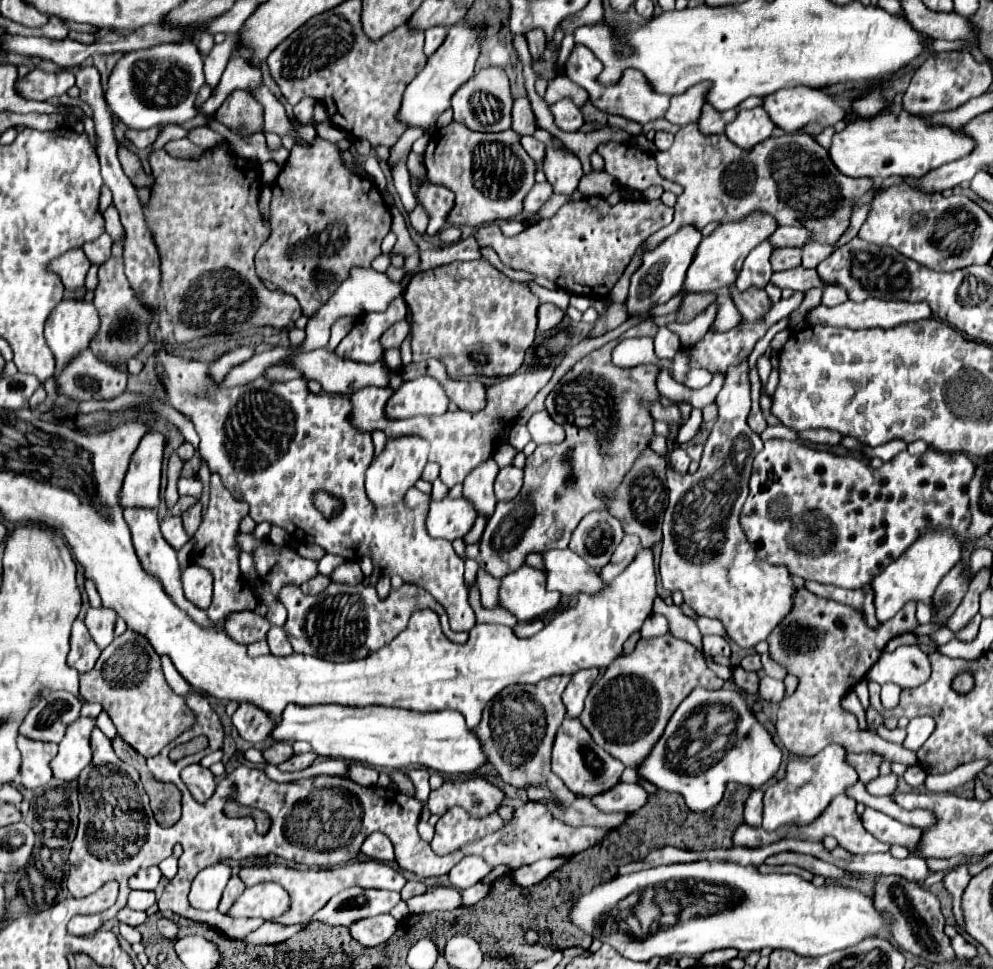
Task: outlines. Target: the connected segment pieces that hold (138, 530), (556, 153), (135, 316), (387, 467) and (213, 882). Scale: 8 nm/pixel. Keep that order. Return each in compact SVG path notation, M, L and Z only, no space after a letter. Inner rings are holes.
M126 509L126 511L124 511L124 519L126 519L126 523L128 523L130 531L132 531L134 549L136 549L136 555L138 555L140 563L142 563L142 569L144 569L148 575L156 577L156 579L162 583L164 591L170 595L170 599L172 599L182 611L186 611L194 621L198 621L200 627L204 627L204 629L216 629L218 625L214 625L214 621L210 621L208 613L206 613L204 609L196 607L192 601L186 599L184 589L182 589L182 567L180 567L180 561L178 561L178 553L176 553L176 549L172 549L172 547L166 543L166 539L162 537L160 527L158 527L156 511L152 511L152 509Z
M548 147L542 169L546 173L546 179L552 183L554 193L562 195L570 195L578 187L578 181L582 177L580 159L566 147Z
M110 257L110 261L106 261L106 265L100 265L98 287L94 291L94 305L100 315L100 329L98 329L98 337L94 337L90 349L110 365L126 363L148 341L150 311L146 307L142 307L142 303L134 297L134 291L128 285L128 279L124 275L122 259Z
M406 435L406 437L390 439L386 443L386 449L382 451L382 455L376 457L372 461L370 469L366 471L366 493L368 493L368 499L376 507L388 507L392 503L402 501L406 491L410 487L414 487L416 481L422 477L424 465L428 463L428 451L430 451L430 445L422 437Z
M214 863L202 869L192 881L192 889L188 897L190 905L204 911L216 909L230 877L232 877L232 867L226 863Z

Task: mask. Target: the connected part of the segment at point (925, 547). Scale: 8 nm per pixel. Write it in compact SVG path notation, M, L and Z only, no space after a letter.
M926 531L898 561L890 563L874 581L874 607L876 607L876 617L880 623L892 619L906 603L916 601L916 603L926 603L930 605L934 591L938 589L942 577L958 563L960 559L960 545L954 533L946 531Z

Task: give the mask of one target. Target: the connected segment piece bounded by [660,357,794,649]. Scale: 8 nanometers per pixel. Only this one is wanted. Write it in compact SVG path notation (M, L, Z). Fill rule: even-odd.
M748 357L744 361L740 361L738 365L732 365L728 367L728 375L726 375L726 383L722 387L722 391L718 393L716 397L716 403L718 403L718 421L714 423L710 435L708 435L708 441L704 445L704 455L702 455L702 461L700 461L700 469L694 473L694 475L676 475L672 473L672 469L668 469L668 491L670 491L670 499L668 499L668 509L666 509L666 515L664 515L664 541L662 541L662 557L660 557L660 577L662 577L662 585L664 589L668 591L682 591L684 595L684 603L690 605L698 615L706 615L706 617L716 617L722 621L722 625L726 627L726 633L728 637L738 643L740 647L744 649L752 649L756 643L764 641L770 633L770 629L774 629L774 625L778 625L782 621L782 615L786 615L790 611L790 603L792 603L792 591L794 591L794 585L790 581L790 573L784 565L770 565L770 563L764 563L762 559L758 559L758 555L754 553L754 547L750 545L750 541L746 539L746 533L742 531L740 527L740 511L742 511L742 505L748 497L748 479L750 479L750 471L752 471L752 461L756 457L756 453L762 451L762 439L758 433L754 433L748 423L746 423L746 417L750 413L750 381L748 381L748 371L750 371L750 365L748 365Z

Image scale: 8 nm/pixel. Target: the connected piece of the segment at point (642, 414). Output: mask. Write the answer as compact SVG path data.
M620 339L606 343L604 347L582 357L562 379L560 387L554 389L546 399L546 411L564 425L566 439L558 445L538 445L528 457L524 467L522 493L514 501L498 503L494 517L480 539L478 563L492 577L506 577L508 573L520 569L526 563L526 555L542 553L548 549L566 549L570 537L578 523L592 511L608 511L606 501L596 495L596 491L616 493L626 473L632 469L636 459L650 449L650 439L654 437L654 419L644 403L660 401L660 391L656 387L656 377L660 373L658 365L638 365L638 367L616 367L612 363L612 349Z

